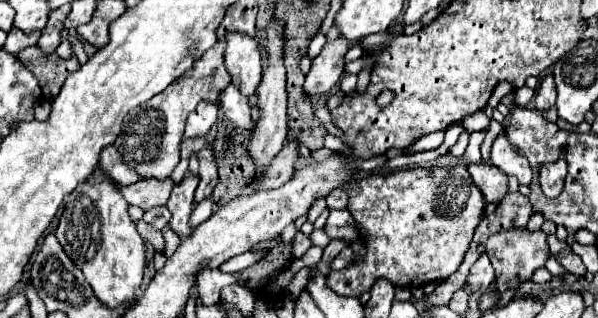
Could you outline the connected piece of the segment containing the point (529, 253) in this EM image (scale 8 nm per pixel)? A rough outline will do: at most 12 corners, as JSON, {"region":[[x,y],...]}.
{"region":[[493,234],[487,256],[505,292],[545,266],[547,236]]}

